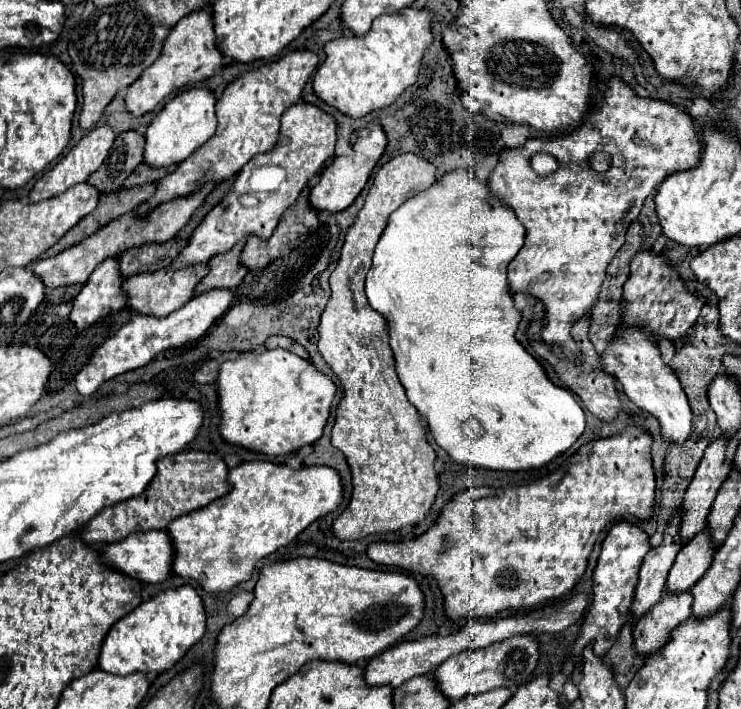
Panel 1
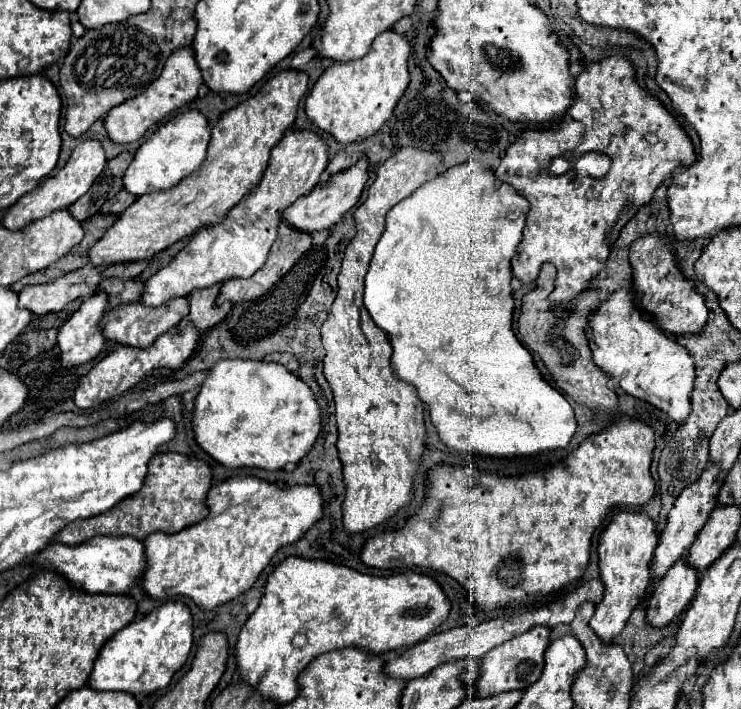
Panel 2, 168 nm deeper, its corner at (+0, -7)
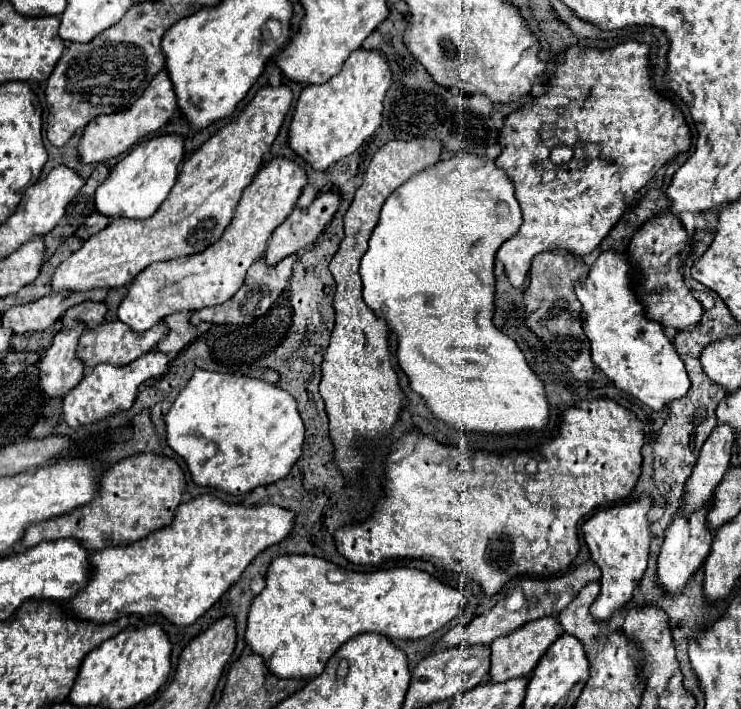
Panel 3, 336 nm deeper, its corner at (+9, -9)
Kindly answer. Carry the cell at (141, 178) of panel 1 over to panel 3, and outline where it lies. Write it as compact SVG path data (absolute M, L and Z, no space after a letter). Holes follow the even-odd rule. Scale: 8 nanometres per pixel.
M92 212L92 214L84 220L84 224L76 230L76 236L80 236L82 240L88 240L92 234L100 232L108 222L110 222L108 216L100 214L100 212Z

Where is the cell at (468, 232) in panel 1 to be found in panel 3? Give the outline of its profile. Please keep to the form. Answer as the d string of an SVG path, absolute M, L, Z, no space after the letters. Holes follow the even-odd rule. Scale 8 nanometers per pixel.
M456 154L450 160L440 160L438 164L426 168L424 172L418 172L412 176L406 184L402 184L398 190L386 198L380 220L370 236L368 250L360 262L360 278L362 278L362 296L366 306L372 310L376 318L382 318L388 324L388 330L392 330L398 338L398 364L404 370L404 374L410 380L410 388L420 394L432 412L434 418L442 420L446 426L456 428L456 430L466 430L466 432L482 432L482 434L514 434L514 432L538 432L544 430L548 420L550 420L550 402L546 398L544 382L532 372L528 366L522 350L512 338L506 338L494 324L492 324L492 312L494 312L494 290L496 290L496 278L494 278L494 256L496 250L512 238L522 224L522 210L520 204L514 196L514 184L510 178L494 166L492 160L484 160L474 154Z

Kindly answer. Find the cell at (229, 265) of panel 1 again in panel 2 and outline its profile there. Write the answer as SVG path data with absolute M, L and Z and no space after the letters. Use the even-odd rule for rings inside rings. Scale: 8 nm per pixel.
M215 284L211 288L197 290L189 296L189 316L187 316L185 324L191 322L199 334L203 334L209 328L217 326L219 322L223 322L223 318L231 310L231 304L223 304L219 308L215 306L215 298L219 294L219 288L221 288L221 284Z

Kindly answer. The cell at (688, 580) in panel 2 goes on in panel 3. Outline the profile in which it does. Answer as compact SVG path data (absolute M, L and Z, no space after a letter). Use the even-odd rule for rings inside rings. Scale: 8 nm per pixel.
M710 502L706 506L702 506L702 510L698 514L690 514L690 518L678 518L678 514L672 518L670 526L666 528L666 540L662 544L662 552L658 556L658 584L666 594L680 594L684 590L684 586L688 584L690 576L704 564L708 552L710 552L710 544L714 534L706 528L704 520L706 514L710 510Z

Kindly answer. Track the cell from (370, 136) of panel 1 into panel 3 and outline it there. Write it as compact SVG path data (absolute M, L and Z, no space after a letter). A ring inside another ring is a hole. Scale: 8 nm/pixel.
M318 192L308 208L294 208L292 214L274 230L274 234L270 238L270 244L268 244L268 250L264 254L266 262L276 264L276 262L280 262L282 258L286 258L290 254L298 254L302 250L312 248L316 238L322 234L322 230L334 218L334 214L338 210L338 204L340 204L340 194L338 192Z

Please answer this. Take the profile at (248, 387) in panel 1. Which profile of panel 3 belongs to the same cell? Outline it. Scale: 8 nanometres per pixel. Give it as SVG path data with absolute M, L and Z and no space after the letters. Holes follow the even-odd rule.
M196 368L166 414L166 434L170 448L186 460L196 484L214 486L230 494L244 494L256 486L272 484L290 472L302 454L304 422L298 414L296 400L286 390L260 378Z

